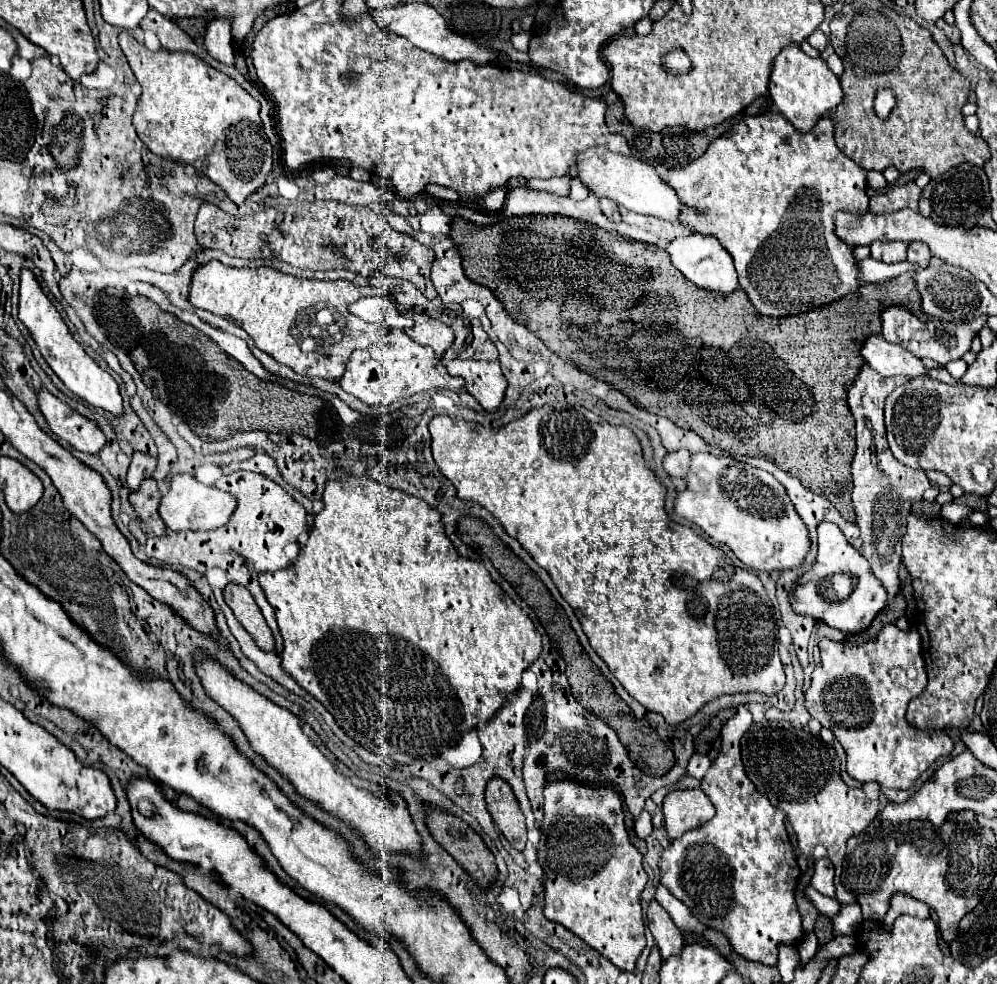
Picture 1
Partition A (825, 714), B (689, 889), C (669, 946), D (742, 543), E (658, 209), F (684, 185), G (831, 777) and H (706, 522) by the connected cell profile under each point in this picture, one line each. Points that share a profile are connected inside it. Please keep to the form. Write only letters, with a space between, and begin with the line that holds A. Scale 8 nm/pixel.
A
B
C
D H
E
F
G

